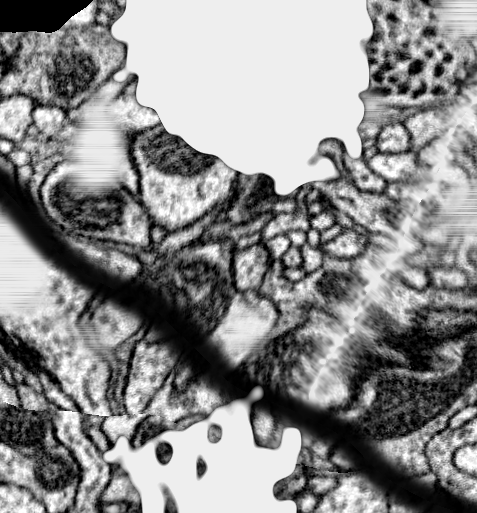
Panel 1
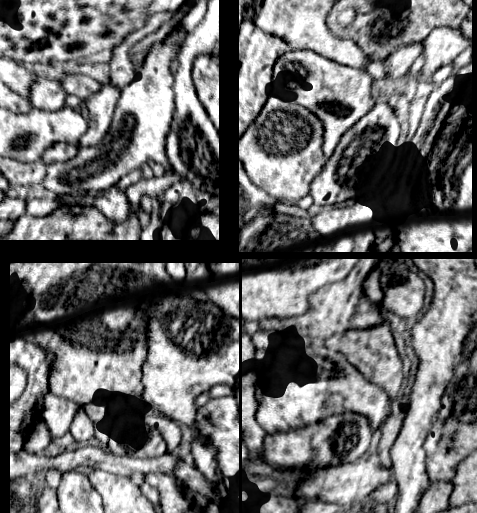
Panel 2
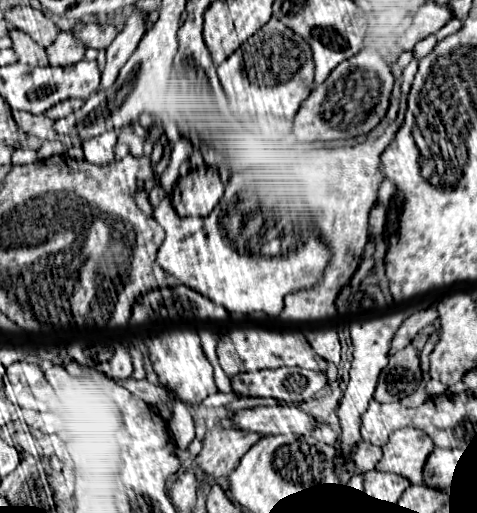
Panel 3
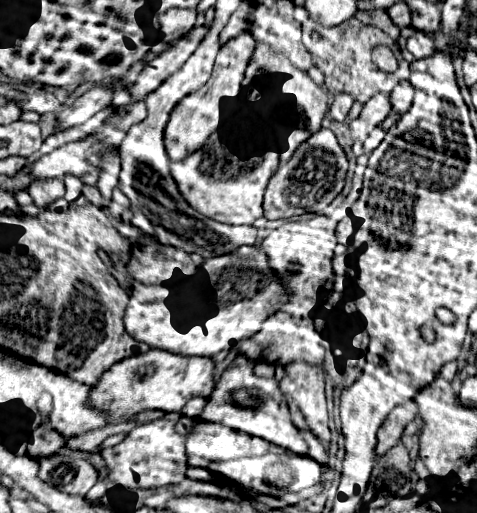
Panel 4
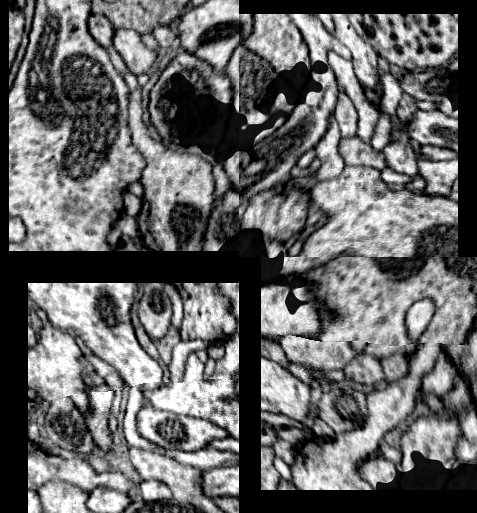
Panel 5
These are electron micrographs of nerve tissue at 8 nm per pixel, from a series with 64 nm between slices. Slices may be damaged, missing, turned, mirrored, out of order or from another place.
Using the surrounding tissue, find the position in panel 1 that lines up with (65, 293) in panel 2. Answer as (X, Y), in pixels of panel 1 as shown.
(422, 347)

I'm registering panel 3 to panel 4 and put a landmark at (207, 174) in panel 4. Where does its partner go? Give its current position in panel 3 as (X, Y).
(243, 76)

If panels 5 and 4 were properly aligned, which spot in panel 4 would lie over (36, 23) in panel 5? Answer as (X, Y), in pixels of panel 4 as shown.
(460, 97)

